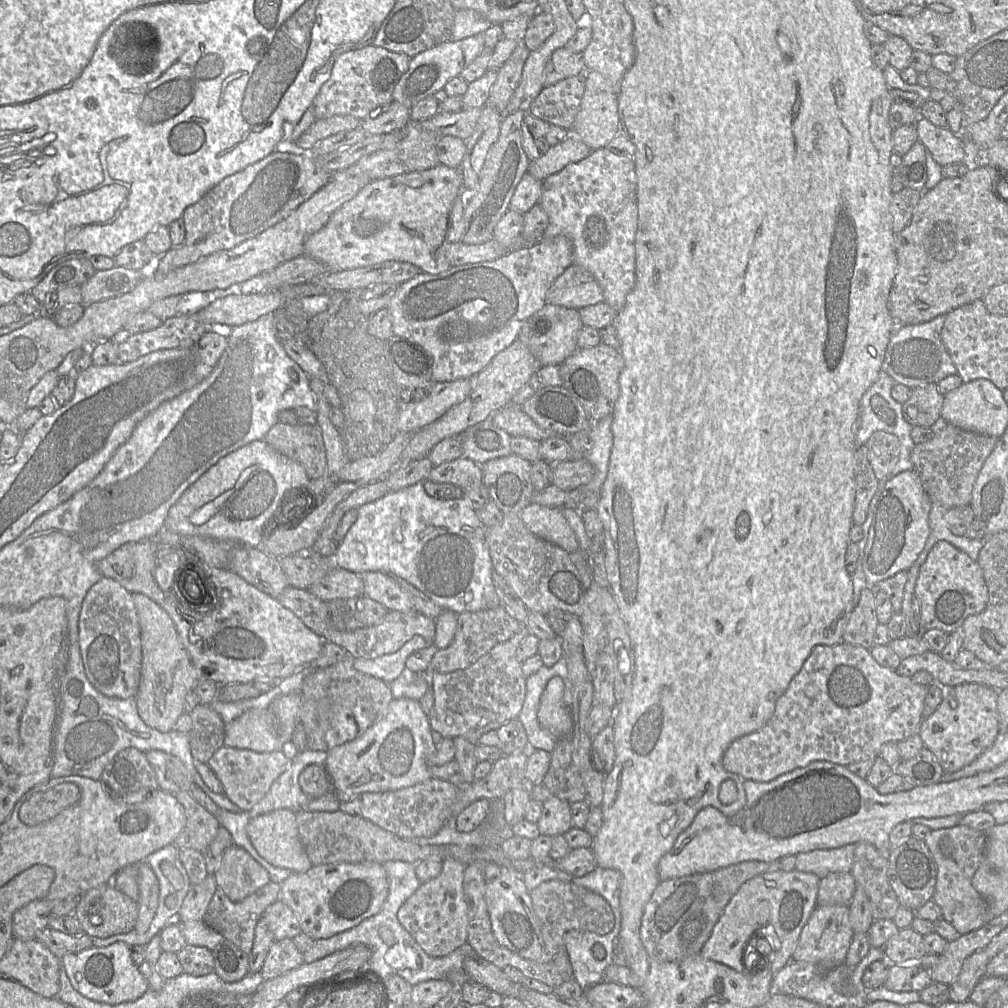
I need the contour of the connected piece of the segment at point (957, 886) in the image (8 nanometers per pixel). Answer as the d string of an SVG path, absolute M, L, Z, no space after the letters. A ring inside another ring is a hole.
M964 825L931 830L924 839L937 866L937 881L932 900L941 908L942 918L960 935L980 928L990 921L986 900L972 886L972 878L985 857L985 831Z

